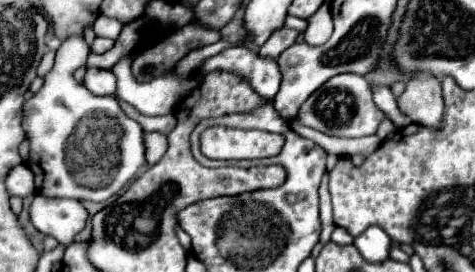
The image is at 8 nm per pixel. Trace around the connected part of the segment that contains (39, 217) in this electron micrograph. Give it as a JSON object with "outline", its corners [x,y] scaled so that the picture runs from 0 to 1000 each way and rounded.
{"outline":[[[74,717],[65,768],[69,835],[97,868],[114,871],[139,912],[156,890],[158,868],[181,831],[187,783],[158,732],[120,732]]]}

